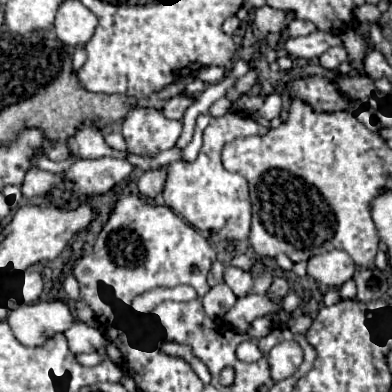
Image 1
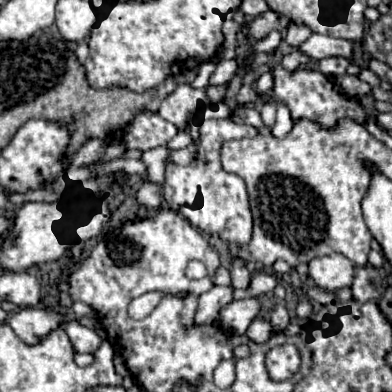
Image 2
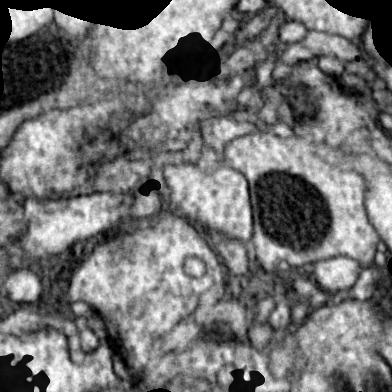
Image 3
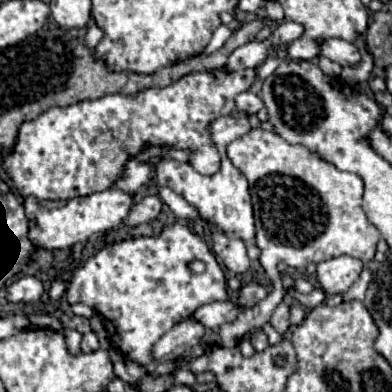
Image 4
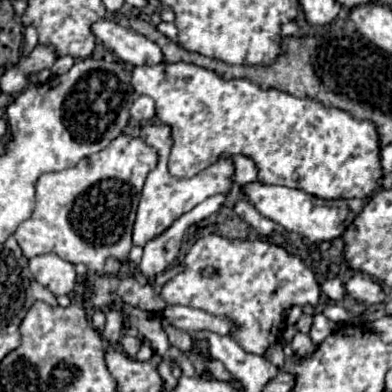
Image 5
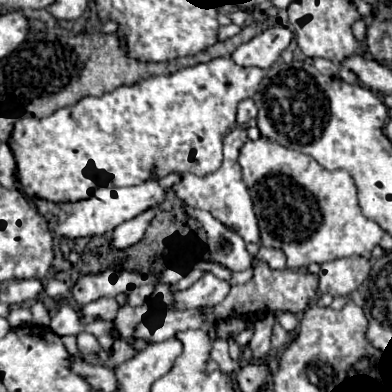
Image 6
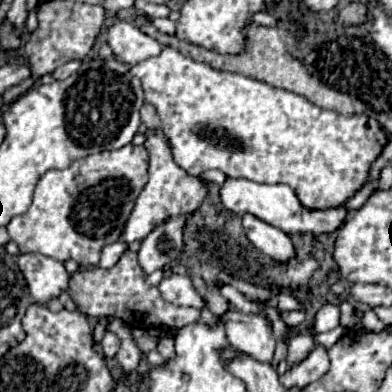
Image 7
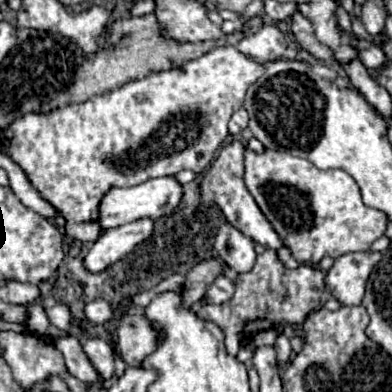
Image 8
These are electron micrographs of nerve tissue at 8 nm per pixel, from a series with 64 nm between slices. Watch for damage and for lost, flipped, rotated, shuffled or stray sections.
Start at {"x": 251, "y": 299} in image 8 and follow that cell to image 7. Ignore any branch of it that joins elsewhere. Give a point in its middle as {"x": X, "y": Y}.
{"x": 121, "y": 293}

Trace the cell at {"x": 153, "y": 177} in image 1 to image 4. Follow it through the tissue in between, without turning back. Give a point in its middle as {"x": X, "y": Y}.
{"x": 142, "y": 212}

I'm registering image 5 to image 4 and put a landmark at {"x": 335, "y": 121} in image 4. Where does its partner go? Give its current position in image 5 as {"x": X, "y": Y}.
{"x": 56, "y": 122}

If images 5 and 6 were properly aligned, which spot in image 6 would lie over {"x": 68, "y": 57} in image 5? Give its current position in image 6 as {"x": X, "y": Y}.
{"x": 321, "y": 58}

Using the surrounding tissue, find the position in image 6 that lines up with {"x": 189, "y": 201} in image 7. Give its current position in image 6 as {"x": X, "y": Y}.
{"x": 203, "y": 202}

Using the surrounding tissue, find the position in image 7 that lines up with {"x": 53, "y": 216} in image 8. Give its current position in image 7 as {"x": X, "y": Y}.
{"x": 339, "y": 216}

